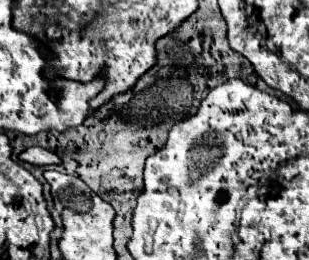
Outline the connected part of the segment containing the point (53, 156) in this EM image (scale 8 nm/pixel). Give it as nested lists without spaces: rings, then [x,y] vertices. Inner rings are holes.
[[[29,147],[19,155],[19,159],[25,161],[25,163],[31,163],[31,165],[39,165],[39,167],[61,163],[57,153],[53,153],[49,149],[43,149],[43,147]]]

